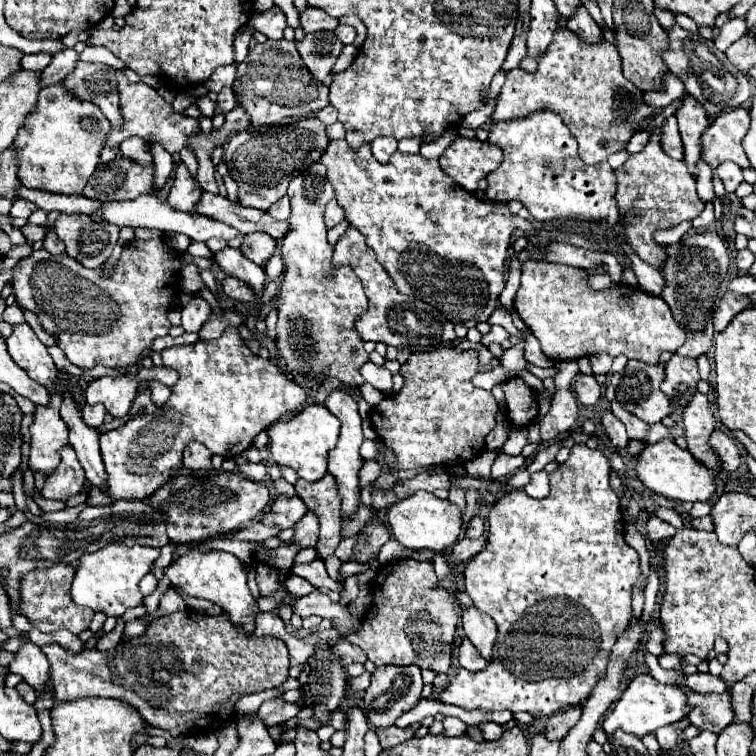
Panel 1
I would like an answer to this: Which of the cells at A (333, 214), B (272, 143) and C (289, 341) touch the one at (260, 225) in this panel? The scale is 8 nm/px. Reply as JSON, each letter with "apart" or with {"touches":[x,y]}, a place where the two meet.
{"A":"apart","B":{"touches":[252,207]},"C":{"touches":[287,232]}}

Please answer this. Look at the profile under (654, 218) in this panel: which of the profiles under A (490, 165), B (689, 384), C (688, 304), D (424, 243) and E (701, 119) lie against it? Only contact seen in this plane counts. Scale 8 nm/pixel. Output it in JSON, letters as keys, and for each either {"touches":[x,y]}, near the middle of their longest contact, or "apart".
{"A":"apart","B":"apart","C":{"touches":[664,257]},"D":"apart","E":{"touches":[687,169]}}

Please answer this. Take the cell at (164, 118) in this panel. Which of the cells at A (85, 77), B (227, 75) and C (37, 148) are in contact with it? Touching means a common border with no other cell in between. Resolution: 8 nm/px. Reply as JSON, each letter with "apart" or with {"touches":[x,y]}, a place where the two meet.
{"A":{"touches":[118,102]},"B":"apart","C":{"touches":[105,136]}}

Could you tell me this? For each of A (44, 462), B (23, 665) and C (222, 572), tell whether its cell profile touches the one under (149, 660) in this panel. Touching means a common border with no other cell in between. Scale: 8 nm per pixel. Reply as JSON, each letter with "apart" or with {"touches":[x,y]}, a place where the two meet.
{"A":"apart","B":{"touches":[49,666]},"C":{"touches":[236,625]}}

